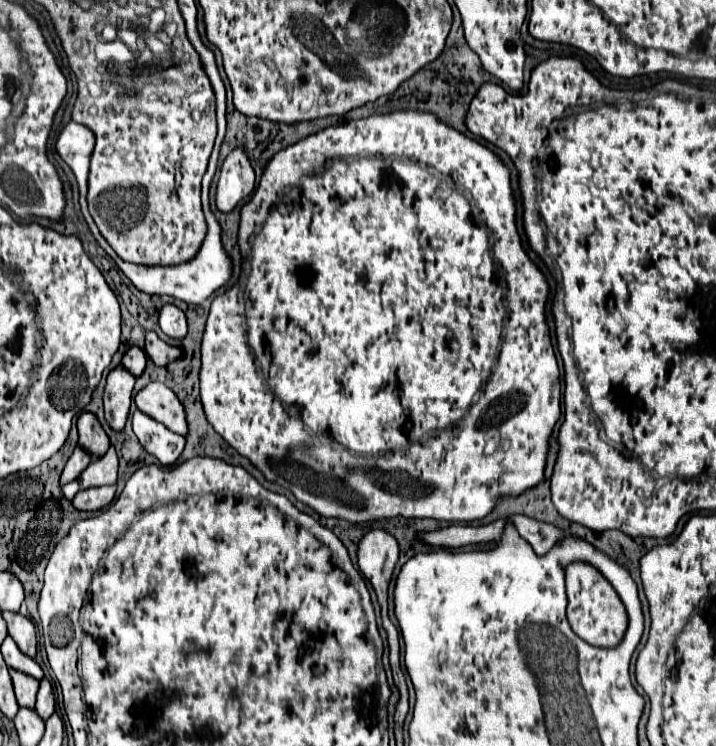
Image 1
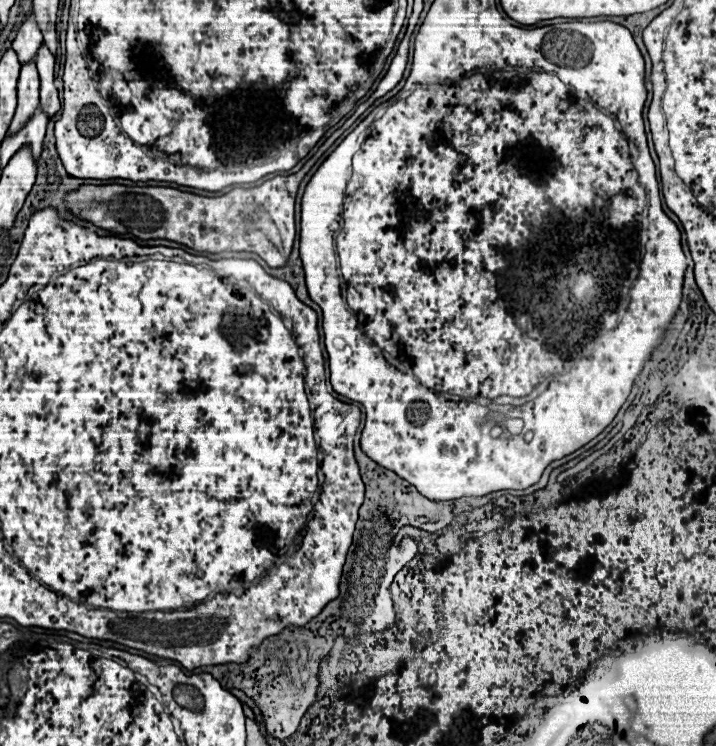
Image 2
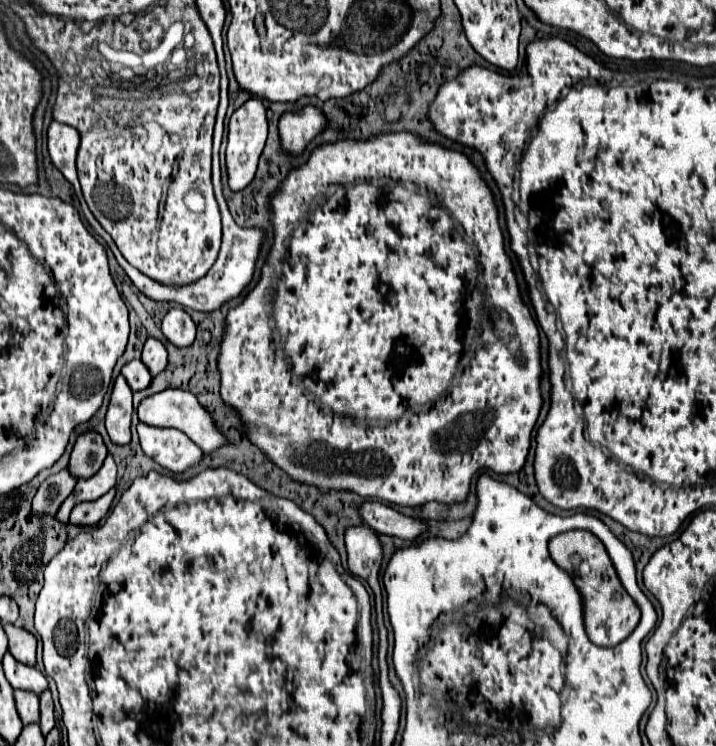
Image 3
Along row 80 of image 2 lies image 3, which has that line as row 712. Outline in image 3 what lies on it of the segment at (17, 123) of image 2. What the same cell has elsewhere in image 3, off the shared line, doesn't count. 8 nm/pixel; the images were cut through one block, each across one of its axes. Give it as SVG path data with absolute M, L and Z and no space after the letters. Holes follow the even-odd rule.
M16 690L14 700L16 700L16 708L18 708L18 714L24 724L38 722L38 716L40 716L38 714L38 696L34 692Z

